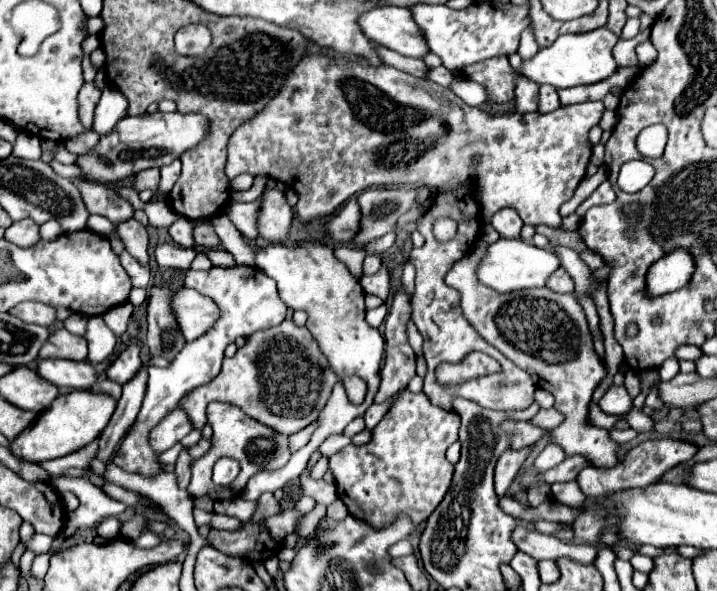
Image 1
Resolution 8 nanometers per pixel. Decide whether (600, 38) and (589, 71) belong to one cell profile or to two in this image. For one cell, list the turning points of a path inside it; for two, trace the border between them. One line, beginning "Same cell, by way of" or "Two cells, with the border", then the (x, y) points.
Same cell, by way of (588, 47)

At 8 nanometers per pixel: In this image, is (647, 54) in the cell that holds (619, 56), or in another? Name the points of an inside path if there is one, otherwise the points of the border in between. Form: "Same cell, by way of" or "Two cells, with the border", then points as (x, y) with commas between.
Two cells, with the border (639, 65), (639, 58), (637, 57), (636, 48), (641, 43), (644, 43), (647, 39), (650, 39)

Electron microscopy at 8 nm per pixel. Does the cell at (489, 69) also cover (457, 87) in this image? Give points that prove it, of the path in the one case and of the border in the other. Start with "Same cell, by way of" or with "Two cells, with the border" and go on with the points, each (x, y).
Two cells, with the border (462, 74), (466, 75), (470, 80), (475, 80), (478, 84), (483, 84), (488, 89), (490, 93), (488, 105)

